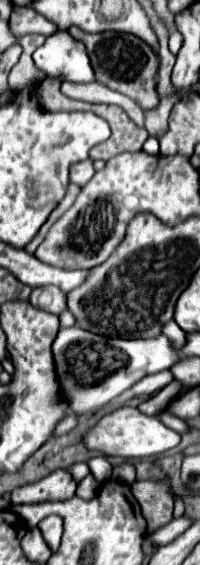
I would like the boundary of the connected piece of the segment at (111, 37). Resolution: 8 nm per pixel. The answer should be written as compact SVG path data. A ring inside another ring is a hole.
M70 27L72 37L82 41L88 49L92 69L96 73L96 81L102 85L108 85L114 91L120 91L134 99L140 107L144 109L156 109L160 105L160 95L156 91L156 75L158 75L158 65L160 57L154 53L154 49L144 43L140 37L130 35L130 33L116 33L116 31L106 31L106 33L84 33L80 27Z

